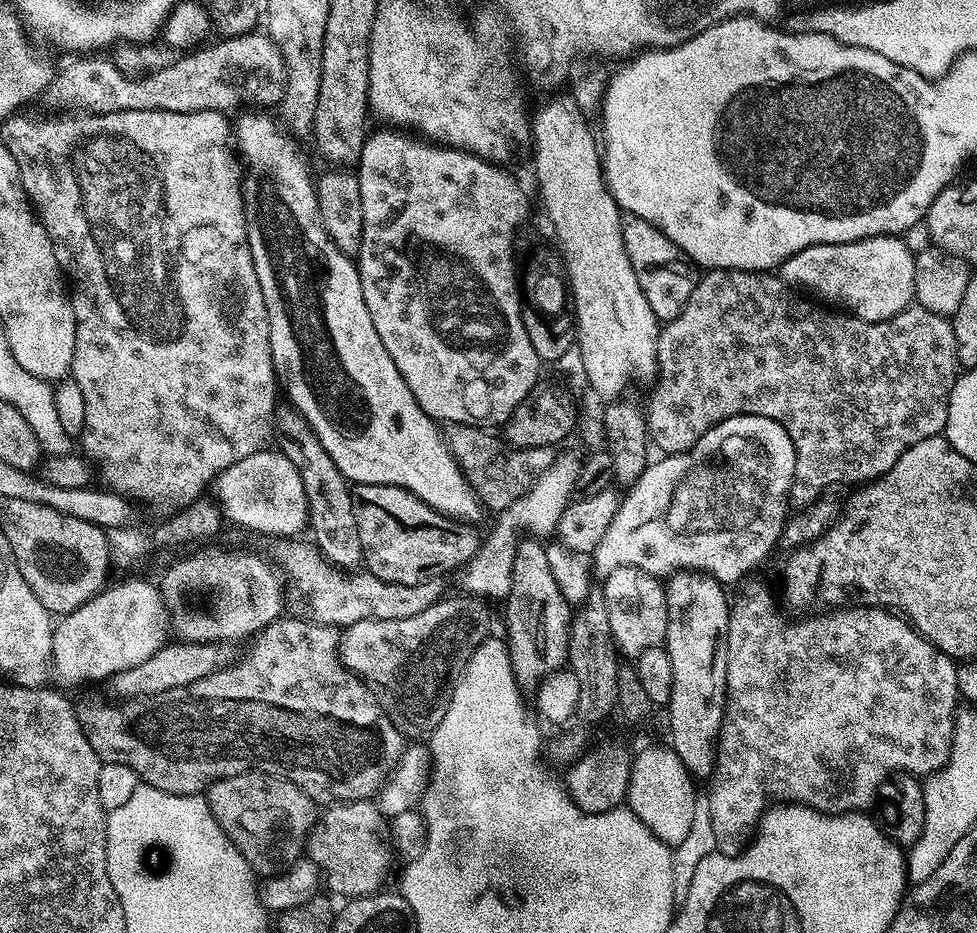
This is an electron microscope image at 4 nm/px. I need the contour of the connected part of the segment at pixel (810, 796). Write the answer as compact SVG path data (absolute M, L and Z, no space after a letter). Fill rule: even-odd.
M751 580L739 589L740 597L737 600L735 597L731 601L728 610L728 702L724 709L724 724L714 745L715 763L706 787L714 834L721 845L732 844L739 836L746 835L748 831L751 833L770 802L807 804L808 807L817 808L820 812L833 814L864 810L875 798L880 783L891 772L913 772L916 775L913 777L924 778L943 766L952 748L954 717L958 711L956 700L958 701L960 696L960 688L956 684L957 665L951 656L935 648L903 615L884 606L836 608L833 612L824 612L821 616L808 616L805 620L787 620L776 609L776 600L772 597L771 590L766 585Z

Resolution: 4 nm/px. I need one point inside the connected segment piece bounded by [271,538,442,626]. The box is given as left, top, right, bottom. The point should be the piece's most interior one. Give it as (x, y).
(313, 588)

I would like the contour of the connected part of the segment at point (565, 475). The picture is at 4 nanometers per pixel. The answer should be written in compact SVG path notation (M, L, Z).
M570 450L555 453L551 464L533 481L529 489L498 515L490 537L486 536L475 557L465 565L465 588L473 595L505 599L510 590L514 556L522 538L545 538L555 531L557 523L573 497L583 459Z

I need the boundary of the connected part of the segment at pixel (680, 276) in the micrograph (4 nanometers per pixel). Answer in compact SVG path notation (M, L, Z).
M629 215L623 225L622 242L626 246L626 258L630 258L630 266L634 266L634 278L638 278L638 286L642 286L646 302L650 302L650 310L654 310L657 321L660 322L678 318L696 288L697 265L688 259L678 245L670 242L670 238L666 238L662 230L658 230L650 222Z

